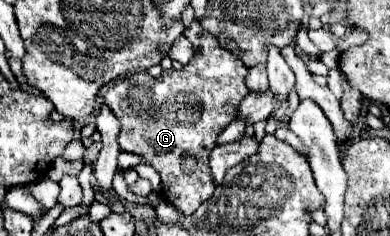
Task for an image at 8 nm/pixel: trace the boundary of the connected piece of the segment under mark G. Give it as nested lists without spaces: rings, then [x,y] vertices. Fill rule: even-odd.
[[[197,20],[189,28],[185,28],[183,36],[191,40],[195,48],[195,54],[189,64],[185,64],[181,70],[175,70],[175,68],[165,70],[159,78],[153,78],[147,72],[137,72],[127,78],[119,78],[117,82],[111,82],[107,86],[105,104],[111,108],[111,112],[117,116],[119,122],[135,122],[135,130],[123,128],[119,132],[117,142],[121,150],[137,154],[147,164],[151,164],[161,176],[163,200],[173,204],[185,216],[189,216],[197,210],[201,202],[213,196],[215,184],[209,170],[209,154],[217,146],[217,138],[221,136],[221,132],[235,118],[241,100],[249,96],[249,90],[245,86],[247,68],[243,66],[243,62],[237,62],[237,58],[233,58],[229,50],[221,48],[219,42],[213,38],[213,34],[203,30]]]

